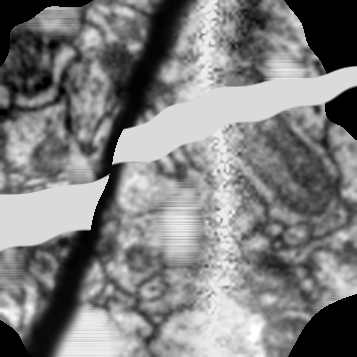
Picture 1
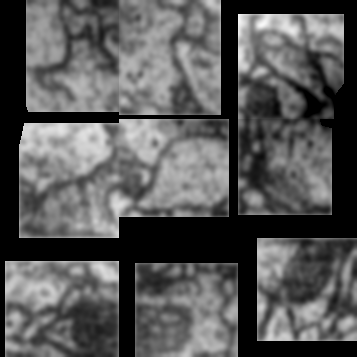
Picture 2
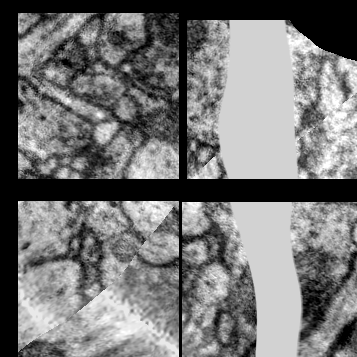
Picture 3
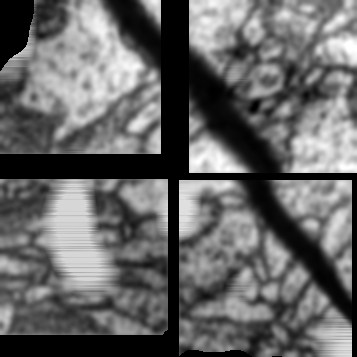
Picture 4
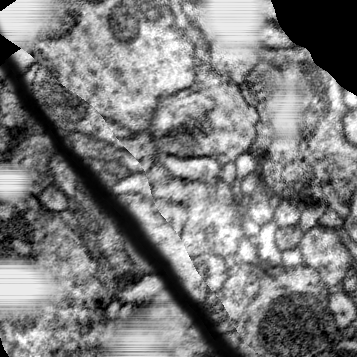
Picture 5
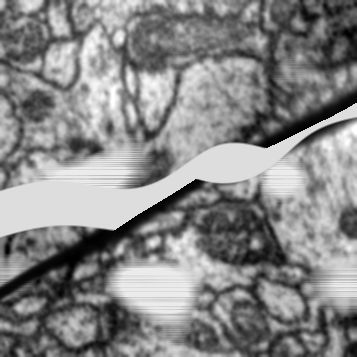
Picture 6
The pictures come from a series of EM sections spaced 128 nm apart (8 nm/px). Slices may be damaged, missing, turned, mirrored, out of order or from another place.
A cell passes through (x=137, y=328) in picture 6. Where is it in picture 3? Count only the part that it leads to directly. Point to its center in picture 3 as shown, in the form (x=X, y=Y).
(x=22, y=119)

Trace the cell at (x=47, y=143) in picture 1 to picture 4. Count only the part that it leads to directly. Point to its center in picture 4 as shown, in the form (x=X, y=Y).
(x=346, y=50)

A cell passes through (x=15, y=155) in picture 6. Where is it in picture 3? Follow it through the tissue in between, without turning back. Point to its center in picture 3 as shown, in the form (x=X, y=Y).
(x=335, y=149)

